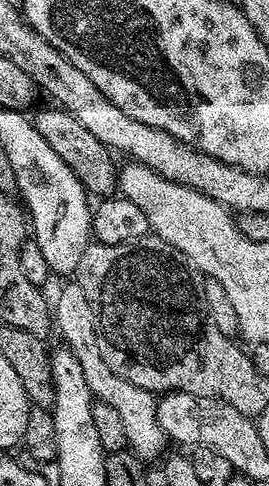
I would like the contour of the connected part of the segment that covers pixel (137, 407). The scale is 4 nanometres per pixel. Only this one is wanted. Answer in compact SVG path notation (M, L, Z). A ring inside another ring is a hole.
M69 282L73 283L67 284L58 293L57 303L55 299L51 307L56 330L61 330L62 337L69 342L66 343L68 350L73 351L75 357L79 357L79 365L83 365L83 373L87 377L87 385L91 389L94 400L111 405L119 412L119 418L123 421L123 430L127 433L127 441L133 454L142 461L160 460L166 454L167 436L157 416L158 396L147 389L139 389L139 385L131 385L131 381L116 375L107 365L107 361L103 361L99 353L97 312L93 301L87 297L87 293L83 293L81 282Z

